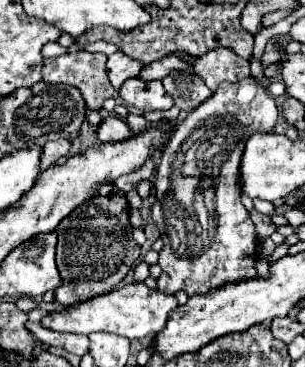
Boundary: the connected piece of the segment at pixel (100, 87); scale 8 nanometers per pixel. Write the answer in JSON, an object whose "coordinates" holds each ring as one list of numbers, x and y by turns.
{"coordinates":[[87,51,51,57,45,59,43,65,43,81,51,85,65,83,77,87,85,99,85,105,99,111,103,107,103,101,115,93,113,85,107,79,105,63,107,55]]}

